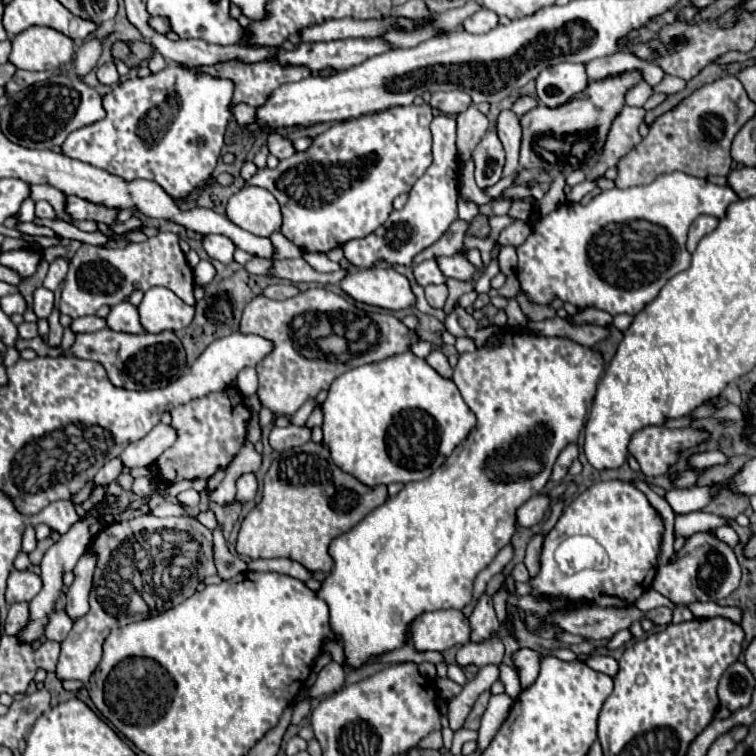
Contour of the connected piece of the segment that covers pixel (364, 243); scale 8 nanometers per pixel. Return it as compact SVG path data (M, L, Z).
M438 115L432 121L432 137L434 137L434 161L426 169L426 173L416 181L410 191L408 203L400 211L392 211L388 221L378 227L372 235L364 239L354 239L346 243L344 255L358 269L370 269L378 261L388 265L404 265L412 267L414 257L436 243L448 225L458 219L456 199L458 199L458 153L456 153L456 117Z

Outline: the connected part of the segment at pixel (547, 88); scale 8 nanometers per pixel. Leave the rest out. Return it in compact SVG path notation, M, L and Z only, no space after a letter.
M552 65L540 71L536 79L538 101L544 107L560 107L566 105L576 93L588 87L588 75L584 65Z

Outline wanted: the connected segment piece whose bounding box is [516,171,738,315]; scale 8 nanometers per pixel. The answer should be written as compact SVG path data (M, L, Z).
M662 173L660 177L656 177L652 183L648 185L638 185L638 187L630 187L630 189L610 189L610 191L602 191L598 197L594 197L590 203L586 205L580 205L580 203L562 203L556 211L548 213L548 215L534 215L532 217L532 233L528 235L528 239L516 247L516 253L518 253L518 279L522 281L522 291L536 303L544 303L548 305L554 297L560 297L562 301L568 301L576 307L598 307L602 311L608 311L610 315L618 315L618 313L628 313L628 315L636 315L644 309L644 305L648 305L656 295L658 291L666 285L666 281L670 277L674 277L676 273L688 269L690 265L690 253L686 251L686 235L688 235L688 227L692 225L692 221L698 217L698 215L714 215L714 217L724 217L726 209L730 203L738 201L738 195L734 193L732 187L724 185L714 185L706 179L698 179L698 177L692 177L692 175L686 175L686 173Z

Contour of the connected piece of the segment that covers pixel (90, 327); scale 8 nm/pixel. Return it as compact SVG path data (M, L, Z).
M90 315L90 317L78 317L72 321L70 329L74 333L92 333L92 331L100 331L106 327L106 321L96 317L96 315Z

